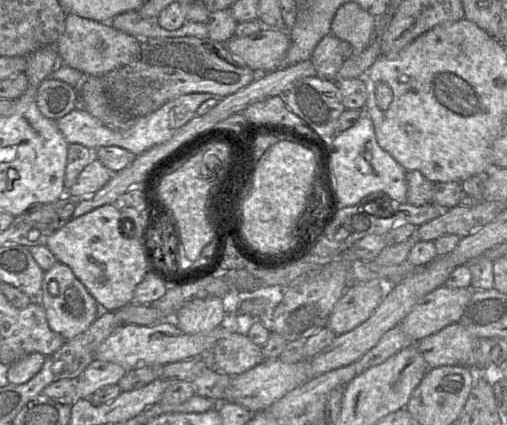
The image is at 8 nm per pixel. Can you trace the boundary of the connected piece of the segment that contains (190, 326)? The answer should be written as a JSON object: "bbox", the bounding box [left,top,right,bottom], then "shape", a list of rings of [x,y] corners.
{"bbox":[173,297,225,334],"shape":[[[222,297],[195,299],[181,308],[173,320],[187,334],[207,333],[225,320]]]}

